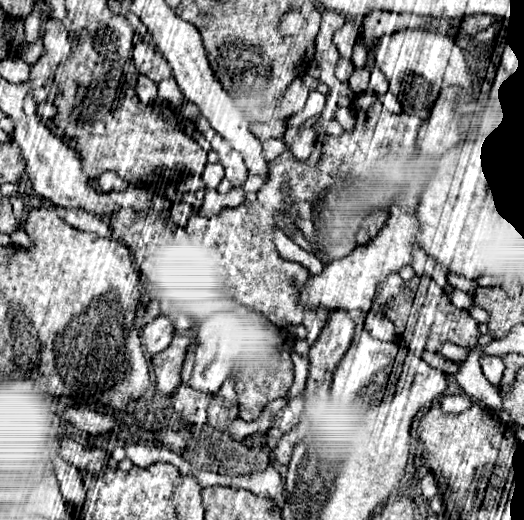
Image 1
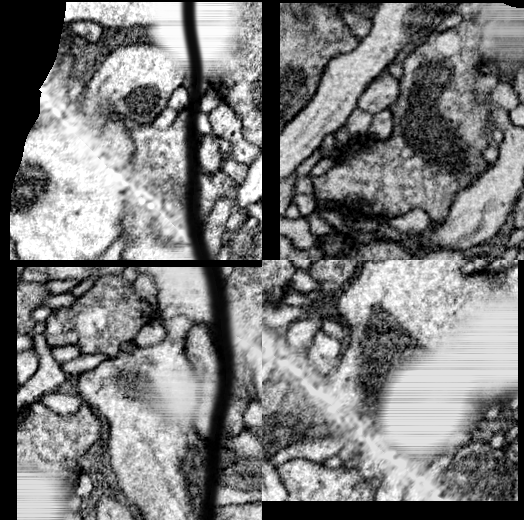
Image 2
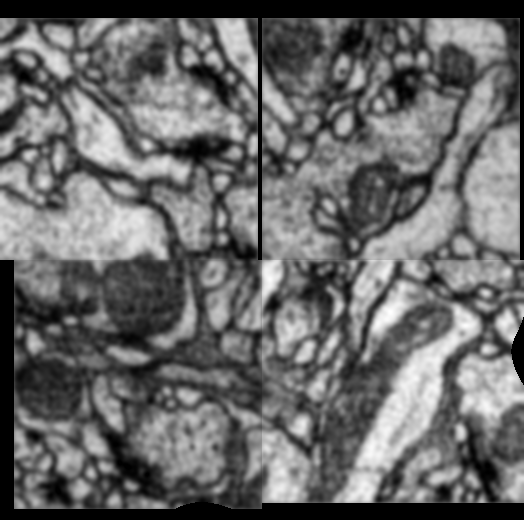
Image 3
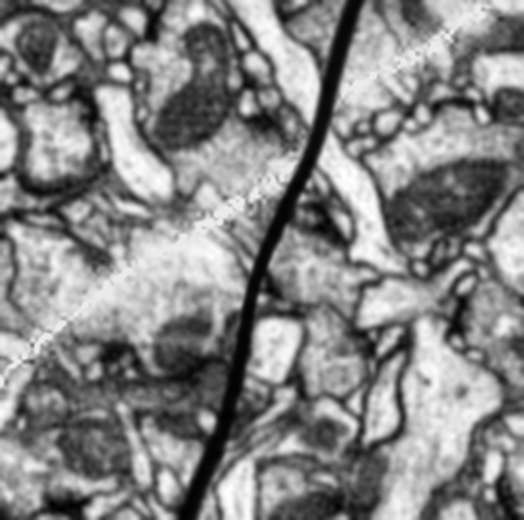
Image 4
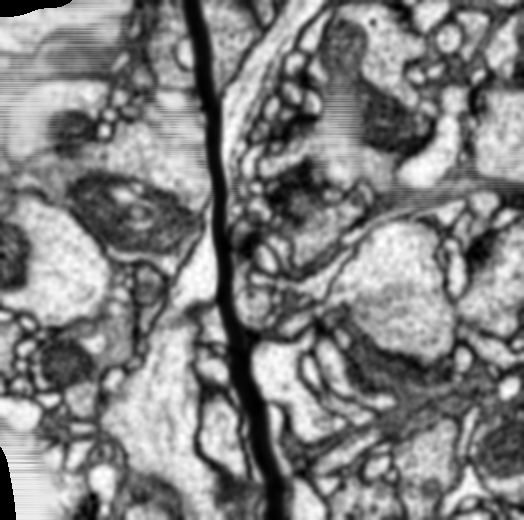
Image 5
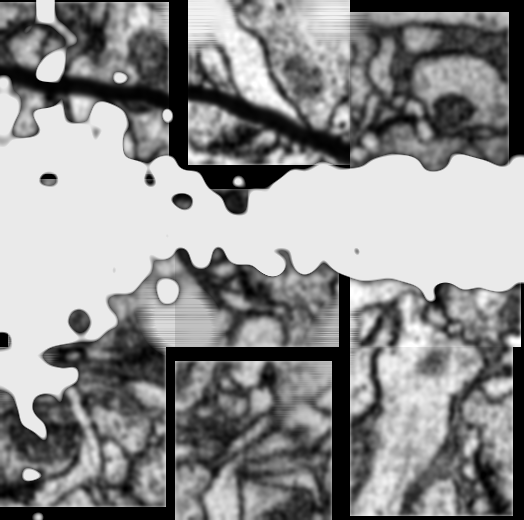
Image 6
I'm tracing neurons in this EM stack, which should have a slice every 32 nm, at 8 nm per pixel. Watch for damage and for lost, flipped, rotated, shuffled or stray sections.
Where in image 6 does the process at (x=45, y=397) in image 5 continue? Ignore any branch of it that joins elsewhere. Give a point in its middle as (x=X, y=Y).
(x=515, y=341)

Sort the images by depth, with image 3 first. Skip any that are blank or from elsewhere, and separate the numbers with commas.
3, 1, 2, 6, 4, 5

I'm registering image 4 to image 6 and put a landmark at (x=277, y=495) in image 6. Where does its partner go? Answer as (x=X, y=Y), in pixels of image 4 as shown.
(x=297, y=491)

